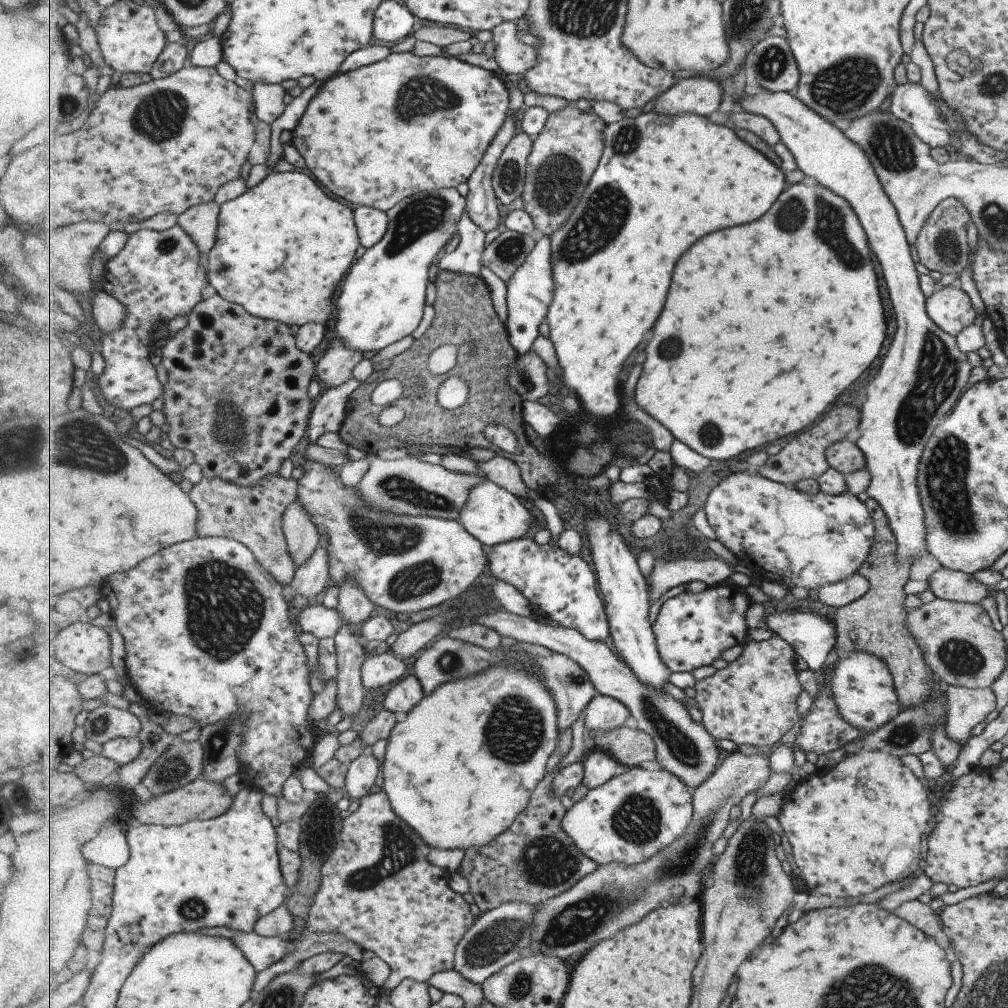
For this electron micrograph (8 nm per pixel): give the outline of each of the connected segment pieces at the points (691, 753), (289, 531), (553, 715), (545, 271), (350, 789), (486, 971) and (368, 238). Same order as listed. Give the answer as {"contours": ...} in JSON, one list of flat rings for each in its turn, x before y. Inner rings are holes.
{"contours":[[[503,610,489,611,486,614,477,615,477,618,473,620,499,632,500,636,515,639,517,642,539,645,577,661,587,670,598,693,611,696,625,704,630,715,638,722,640,730,654,738,658,749,657,761,663,768,685,782,691,790,697,789,714,774,714,766,717,766,719,762,719,748,715,744,714,736,706,730,703,723,695,723,691,714,687,712,687,708,668,692,659,693,642,684,631,668,618,657,611,643,590,640,578,629,565,625,553,626,534,618,509,614]],[[299,496,284,516,287,544,298,568,317,551,320,530]],[[496,667,490,670,491,672,483,672,483,674,479,674,479,676,469,676,467,679,455,680,455,682,451,682,451,684,443,684,443,688,439,688,439,692,436,691,432,696,425,696,424,700,410,714,401,717,388,740,387,755,385,756,383,764,383,790,390,797,390,802,395,814,397,814,399,818,401,818,427,845,430,845,431,849,464,849,466,852,471,848,481,849,491,844,493,840,496,840,506,831,509,831,509,828,512,828,512,825,518,820,518,816,528,808,538,787,548,776,547,766,549,766,549,758,551,758,551,754,557,750,558,739,560,736,558,728,558,709,556,708,556,703,551,692,547,690,546,685,542,684,542,679,540,678,538,671,527,671,526,669,517,669,516,667]],[[539,235,533,252,527,262,513,274,506,284,507,322,509,340,518,354,527,354,539,336,539,326,547,322,550,306,555,298,555,278,553,278,552,237]],[[370,752,356,759,346,776,346,791,353,799,361,799,368,794,369,789,375,784,375,778,381,772,381,764,375,754]],[[508,903,500,908,487,912,483,916,479,916,476,924,467,932,467,935,457,948,455,970,462,973,463,976,470,979,473,983,483,985,491,976,502,971,509,964,521,959,526,955,530,944,530,935,532,934,534,915,537,909,538,906,528,903]],[[360,206,355,209,355,220,359,227,359,238,366,249,383,240,389,230,389,216,382,210]]]}

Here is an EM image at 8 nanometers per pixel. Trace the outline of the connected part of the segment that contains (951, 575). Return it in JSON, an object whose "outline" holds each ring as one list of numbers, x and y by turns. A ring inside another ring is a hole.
{"outline":[[939,568,927,578,928,589,936,598,945,601,980,604,989,587,977,582,969,573]]}

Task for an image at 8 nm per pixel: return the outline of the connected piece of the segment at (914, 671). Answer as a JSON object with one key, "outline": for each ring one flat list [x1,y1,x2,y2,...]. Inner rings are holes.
{"outline":[[867,498,863,505,870,512,874,525,874,536,866,564,859,568,859,575,868,581,864,596,850,604,838,607,833,616,832,626,836,634,837,657,843,659,852,653,866,653,882,661,892,679,892,688,899,708,916,708,939,699,942,694,938,680,926,667,923,656,908,631,903,627,907,609,903,606,903,586,908,576,909,563,896,560,896,543,889,529,886,515,873,498]]}

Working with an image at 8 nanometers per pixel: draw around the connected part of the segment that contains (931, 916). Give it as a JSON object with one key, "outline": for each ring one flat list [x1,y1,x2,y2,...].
{"outline":[[911,900,901,904,892,912,909,925,915,926,925,936,933,938,935,944,939,945,939,948,945,949,948,942,947,937,943,934,937,912,933,912,927,904]]}

